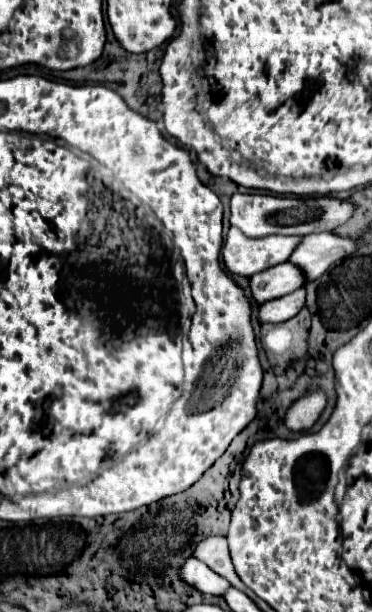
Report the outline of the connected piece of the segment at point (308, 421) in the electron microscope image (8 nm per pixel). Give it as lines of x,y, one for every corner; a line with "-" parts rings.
315,390
307,396
303,396
301,400
297,400
295,404
291,404
291,408
285,414
285,424
291,430
307,430
315,424
315,420
319,418
321,410
325,408
325,394
321,390

